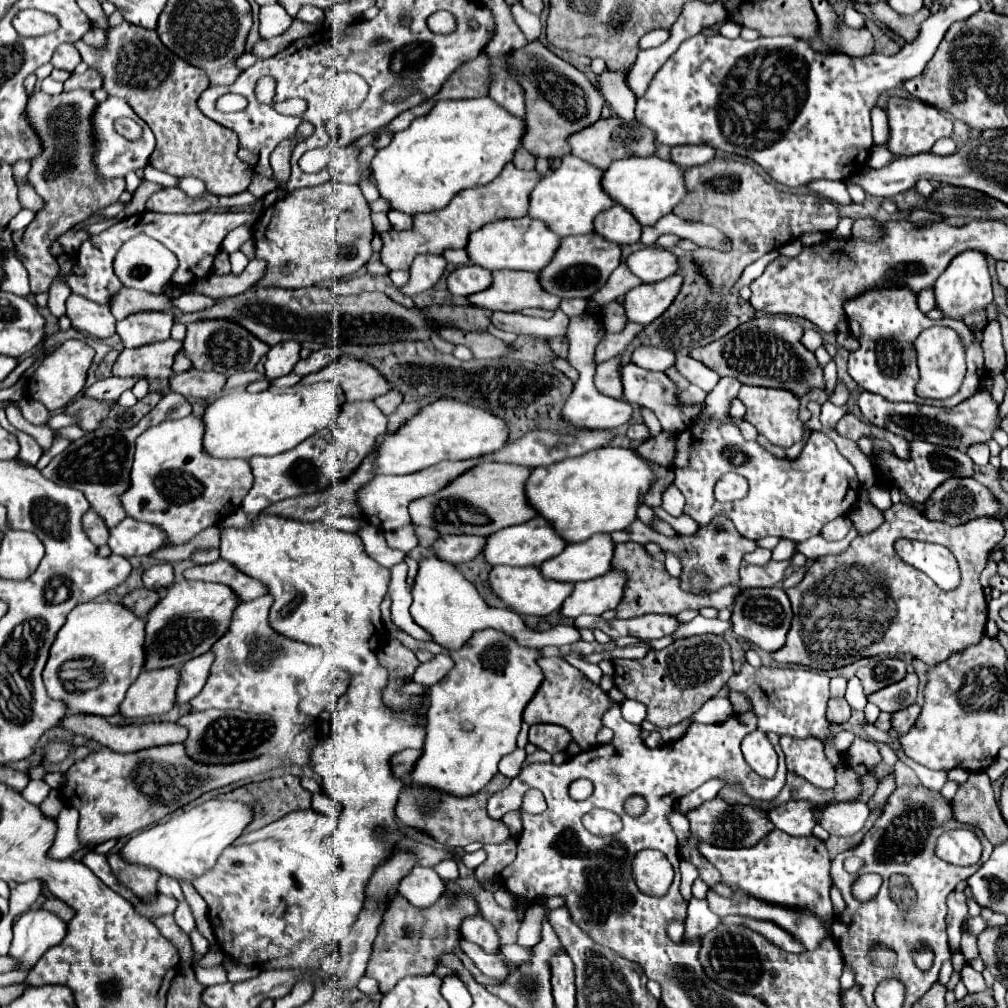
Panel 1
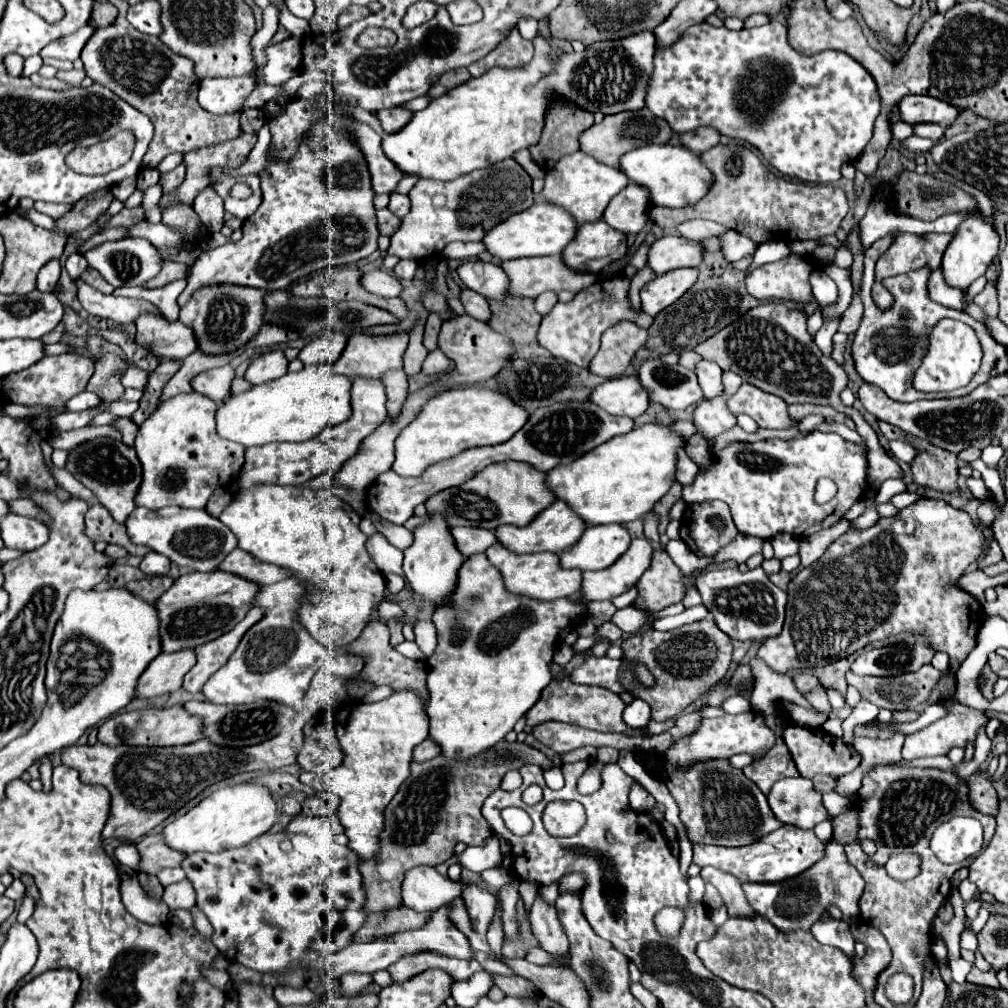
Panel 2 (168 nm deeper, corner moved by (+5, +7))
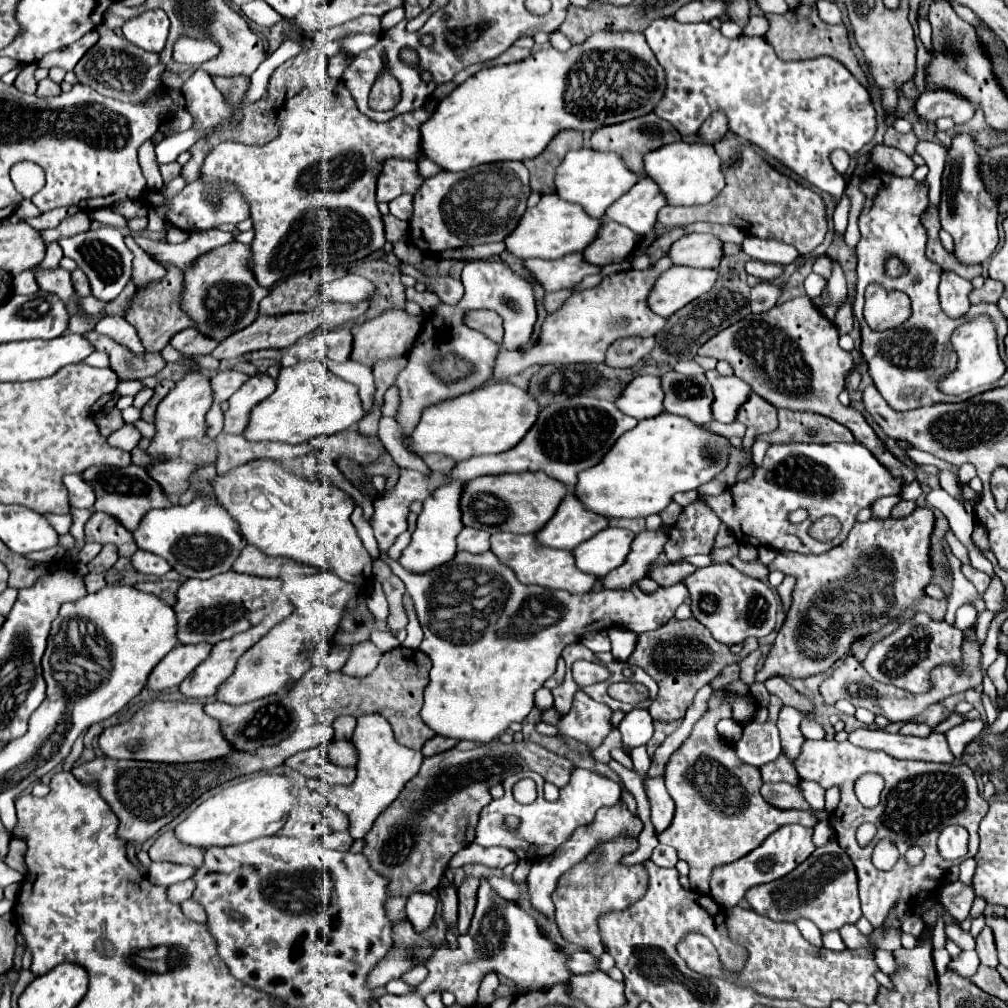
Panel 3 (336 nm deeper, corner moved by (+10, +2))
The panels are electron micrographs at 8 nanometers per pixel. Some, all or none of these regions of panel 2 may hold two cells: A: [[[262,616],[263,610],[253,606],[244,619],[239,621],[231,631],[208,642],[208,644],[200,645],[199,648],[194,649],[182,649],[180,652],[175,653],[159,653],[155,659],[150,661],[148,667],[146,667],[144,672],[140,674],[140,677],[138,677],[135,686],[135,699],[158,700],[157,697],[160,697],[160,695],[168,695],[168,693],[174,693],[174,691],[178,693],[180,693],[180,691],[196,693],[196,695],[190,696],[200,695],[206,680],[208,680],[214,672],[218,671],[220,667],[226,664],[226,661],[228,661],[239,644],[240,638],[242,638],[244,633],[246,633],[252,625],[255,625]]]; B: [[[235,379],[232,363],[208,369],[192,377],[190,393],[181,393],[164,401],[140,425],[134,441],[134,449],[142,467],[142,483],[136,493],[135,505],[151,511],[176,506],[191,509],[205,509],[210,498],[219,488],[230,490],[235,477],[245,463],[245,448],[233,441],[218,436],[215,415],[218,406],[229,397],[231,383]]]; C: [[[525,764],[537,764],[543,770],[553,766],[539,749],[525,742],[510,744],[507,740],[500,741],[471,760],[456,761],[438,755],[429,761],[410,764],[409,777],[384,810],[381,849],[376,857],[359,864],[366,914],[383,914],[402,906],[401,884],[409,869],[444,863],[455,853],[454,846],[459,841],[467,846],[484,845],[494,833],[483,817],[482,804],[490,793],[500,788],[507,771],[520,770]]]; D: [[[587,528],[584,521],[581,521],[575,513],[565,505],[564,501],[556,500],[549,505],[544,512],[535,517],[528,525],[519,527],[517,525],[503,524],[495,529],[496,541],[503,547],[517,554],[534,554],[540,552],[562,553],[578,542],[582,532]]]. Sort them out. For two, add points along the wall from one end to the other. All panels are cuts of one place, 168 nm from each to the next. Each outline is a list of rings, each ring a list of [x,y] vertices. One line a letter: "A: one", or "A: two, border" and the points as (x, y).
A: two, border (193, 649), (195, 662), (182, 677), (181, 690)
B: two, border (192, 390), (209, 396), (218, 405)
C: one
D: one

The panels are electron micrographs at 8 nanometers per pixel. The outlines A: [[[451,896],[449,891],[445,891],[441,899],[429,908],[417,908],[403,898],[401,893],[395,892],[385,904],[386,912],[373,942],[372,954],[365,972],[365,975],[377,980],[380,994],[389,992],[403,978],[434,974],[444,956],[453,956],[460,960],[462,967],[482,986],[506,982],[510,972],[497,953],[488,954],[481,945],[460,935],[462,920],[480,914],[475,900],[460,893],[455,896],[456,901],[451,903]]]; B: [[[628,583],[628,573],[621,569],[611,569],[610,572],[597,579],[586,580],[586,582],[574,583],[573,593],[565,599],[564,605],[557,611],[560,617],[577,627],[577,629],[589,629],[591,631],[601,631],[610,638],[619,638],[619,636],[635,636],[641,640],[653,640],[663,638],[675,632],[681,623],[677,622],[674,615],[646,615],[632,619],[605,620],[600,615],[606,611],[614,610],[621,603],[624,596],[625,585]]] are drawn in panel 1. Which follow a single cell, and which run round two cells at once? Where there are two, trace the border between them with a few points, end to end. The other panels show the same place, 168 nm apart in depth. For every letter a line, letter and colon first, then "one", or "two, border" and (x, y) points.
A: two, border (460, 935), (457, 939), (457, 946), (479, 970), (490, 976), (505, 977)
B: two, border (599, 615), (581, 614), (570, 620)

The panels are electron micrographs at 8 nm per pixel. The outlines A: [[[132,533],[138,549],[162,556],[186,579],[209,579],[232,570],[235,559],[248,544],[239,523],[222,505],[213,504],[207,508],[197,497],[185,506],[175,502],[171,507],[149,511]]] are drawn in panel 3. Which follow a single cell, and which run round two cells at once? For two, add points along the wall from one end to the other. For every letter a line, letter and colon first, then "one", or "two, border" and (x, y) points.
A: one

